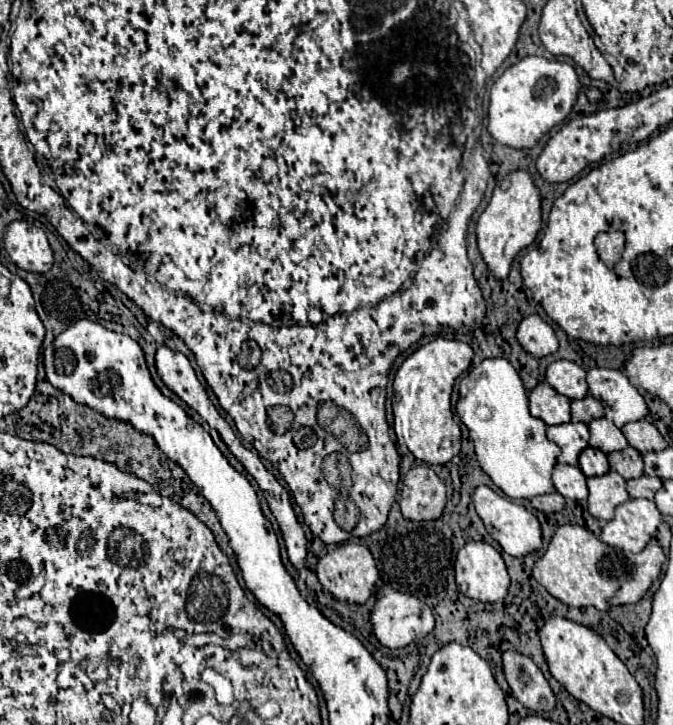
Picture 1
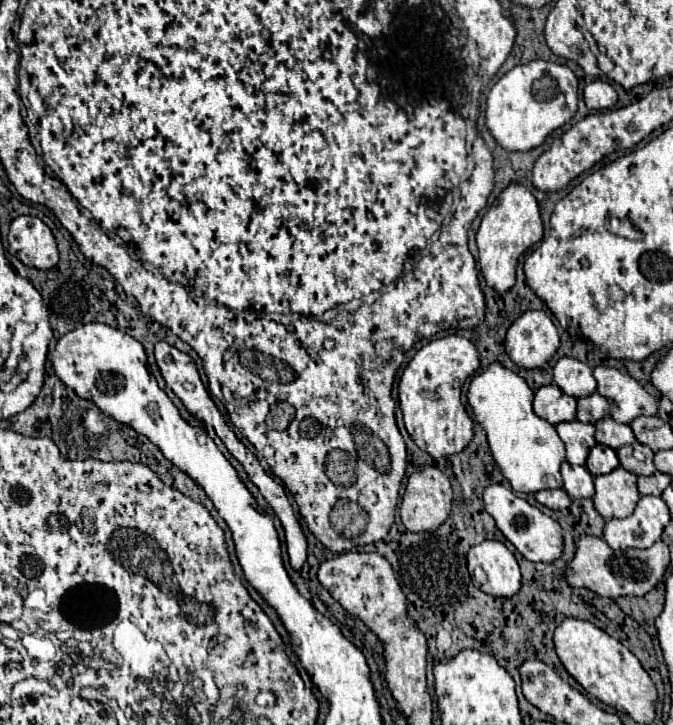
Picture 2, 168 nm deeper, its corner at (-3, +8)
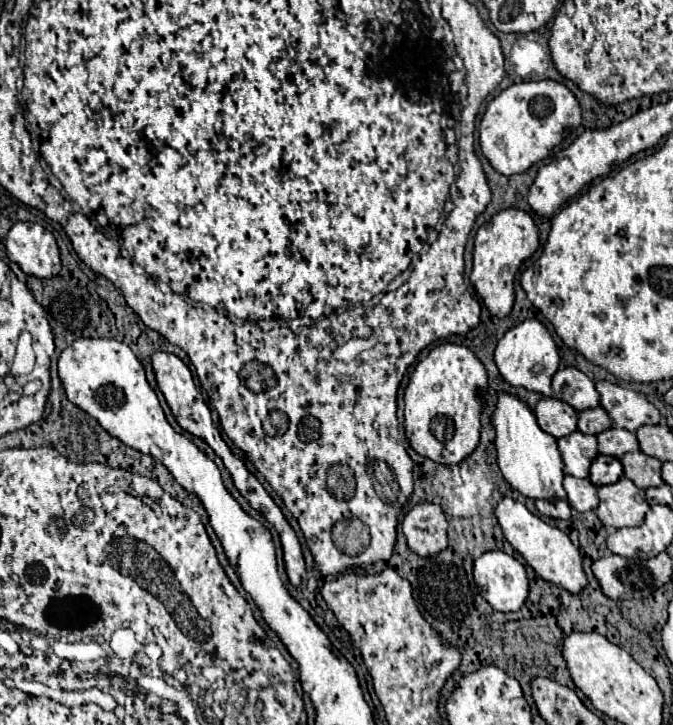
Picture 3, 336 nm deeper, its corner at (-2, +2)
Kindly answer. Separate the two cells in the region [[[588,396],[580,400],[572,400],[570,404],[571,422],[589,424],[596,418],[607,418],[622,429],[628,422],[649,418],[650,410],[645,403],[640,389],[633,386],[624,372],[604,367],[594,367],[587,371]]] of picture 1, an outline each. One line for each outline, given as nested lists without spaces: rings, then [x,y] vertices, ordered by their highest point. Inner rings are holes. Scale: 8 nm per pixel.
[[[604,367],[587,371],[588,393],[603,404],[604,418],[622,429],[628,422],[649,418],[650,410],[640,389],[633,386],[624,372]]]
[[[591,393],[580,400],[572,400],[570,404],[571,422],[574,423],[584,422],[588,425],[592,420],[604,417],[604,414],[603,404],[593,398]]]

